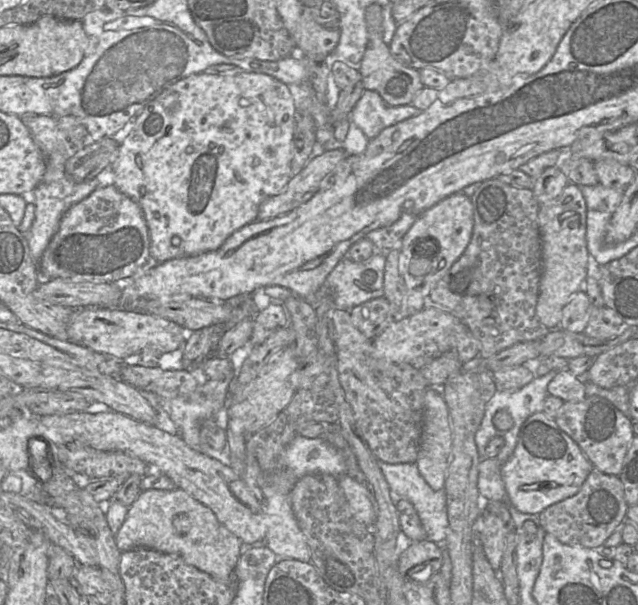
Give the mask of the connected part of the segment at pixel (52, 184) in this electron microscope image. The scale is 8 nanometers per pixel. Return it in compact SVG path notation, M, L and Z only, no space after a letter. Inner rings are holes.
M46 156L46 170L42 180L34 188L35 194L35 217L30 230L25 234L29 250L35 262L39 262L43 252L48 246L50 240L57 232L60 220L64 213L73 205L88 197L99 186L85 185L85 182L77 183L69 178L63 170L54 167L52 172L48 158Z

